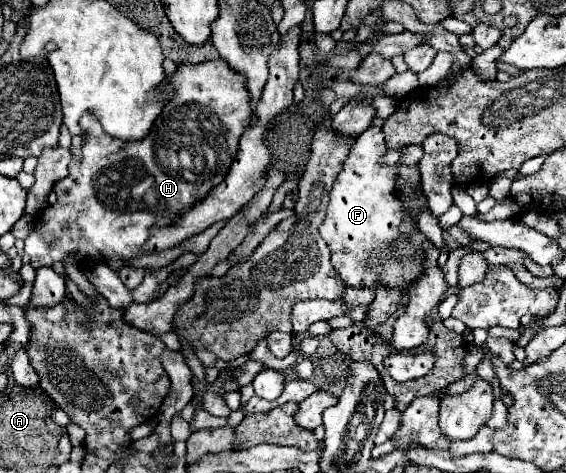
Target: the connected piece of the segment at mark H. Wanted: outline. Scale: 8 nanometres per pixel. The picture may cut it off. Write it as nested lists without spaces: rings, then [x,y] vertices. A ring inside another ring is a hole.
[[[216,59],[198,65],[180,65],[176,75],[170,77],[170,83],[174,85],[176,97],[166,103],[154,121],[152,131],[140,141],[120,141],[110,137],[90,113],[80,119],[80,127],[86,135],[72,137],[70,175],[54,185],[58,201],[38,215],[34,231],[24,241],[24,253],[30,257],[34,269],[52,267],[68,253],[80,253],[84,257],[104,259],[114,271],[118,271],[126,265],[128,257],[140,257],[144,253],[142,245],[146,243],[152,225],[170,225],[182,209],[204,199],[212,187],[224,181],[238,153],[238,141],[252,115],[246,77],[230,69],[224,59]]]

